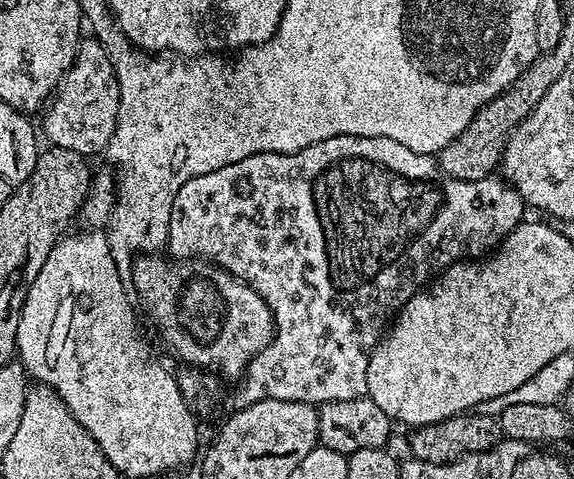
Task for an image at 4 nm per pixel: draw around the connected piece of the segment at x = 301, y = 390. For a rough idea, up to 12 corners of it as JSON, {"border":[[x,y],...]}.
{"border":[[396,139],[188,179],[174,259],[274,340],[234,405],[360,399],[397,312],[528,206]]}

